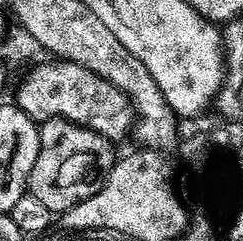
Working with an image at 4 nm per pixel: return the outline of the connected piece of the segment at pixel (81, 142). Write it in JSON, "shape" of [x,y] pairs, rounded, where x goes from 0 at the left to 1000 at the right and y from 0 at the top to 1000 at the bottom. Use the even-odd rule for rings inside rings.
{"shape":[[[255,485],[165,506],[160,531],[160,643],[144,643],[144,693],[128,693],[111,797],[144,809],[222,892],[247,892],[309,859],[309,842],[374,826],[374,809],[432,772],[465,701],[473,602],[424,560]]]}

